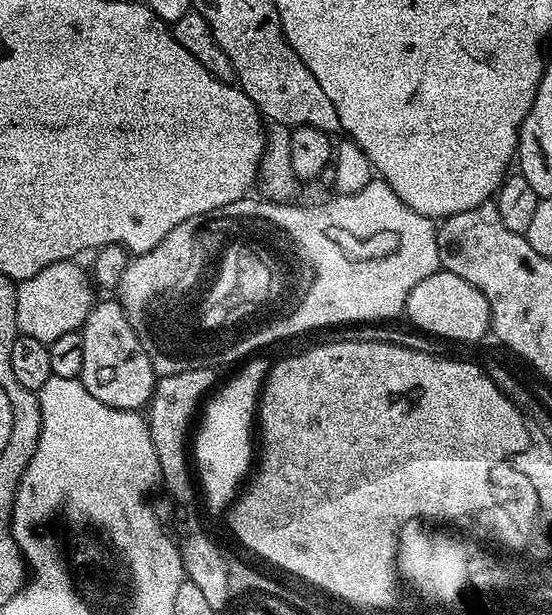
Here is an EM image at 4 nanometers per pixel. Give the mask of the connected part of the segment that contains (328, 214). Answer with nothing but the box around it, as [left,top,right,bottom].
[219,179,441,339]

